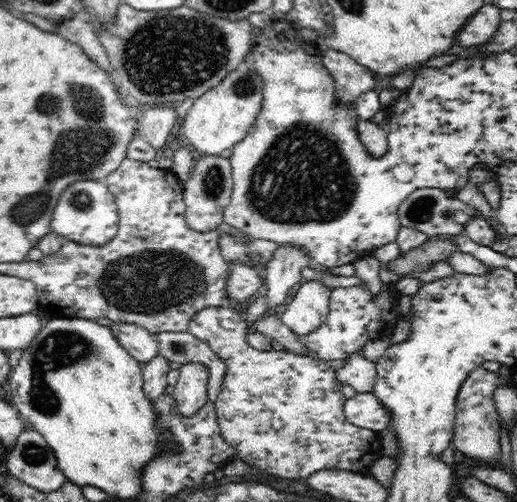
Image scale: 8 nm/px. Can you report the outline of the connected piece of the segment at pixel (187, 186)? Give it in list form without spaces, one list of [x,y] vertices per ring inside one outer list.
[[[195,154],[195,163],[191,175],[182,182],[183,199],[186,203],[186,220],[188,226],[201,233],[217,230],[222,222],[222,211],[231,199],[232,165],[227,154],[200,155]]]

